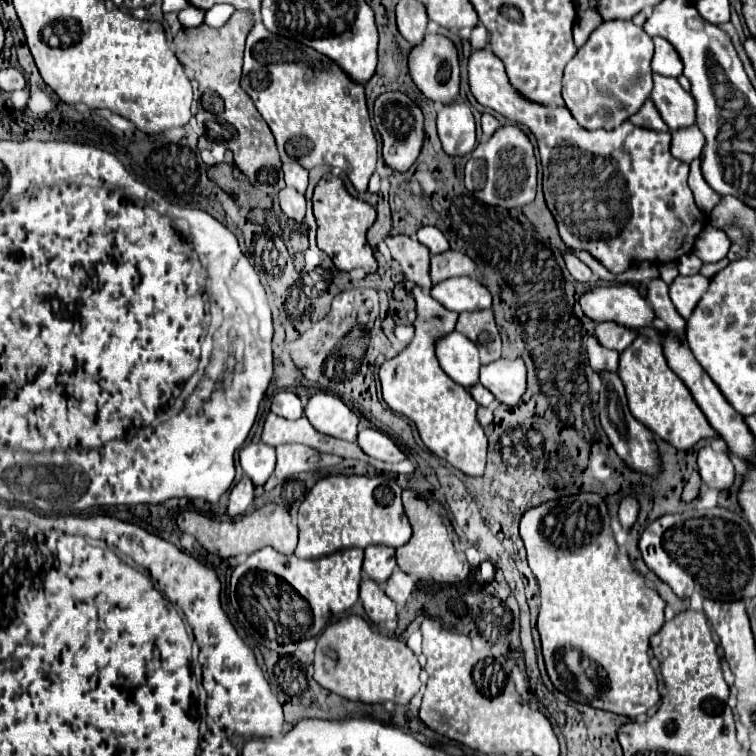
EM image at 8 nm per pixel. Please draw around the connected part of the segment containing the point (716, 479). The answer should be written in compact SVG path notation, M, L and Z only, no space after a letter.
M704 446L698 452L698 472L708 488L724 490L734 482L734 464L724 450Z

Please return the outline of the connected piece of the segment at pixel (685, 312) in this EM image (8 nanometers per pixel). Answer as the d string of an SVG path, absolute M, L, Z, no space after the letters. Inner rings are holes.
M702 274L686 276L686 278L678 276L670 284L670 298L682 318L688 320L688 316L692 316L692 308L696 308L700 296L708 292L708 284L710 284L710 278L704 278Z

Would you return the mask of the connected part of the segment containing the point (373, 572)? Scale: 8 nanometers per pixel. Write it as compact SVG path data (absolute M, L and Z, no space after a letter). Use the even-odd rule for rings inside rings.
M368 546L364 556L364 572L376 580L378 584L384 584L392 570L396 568L394 560L394 548L390 546Z

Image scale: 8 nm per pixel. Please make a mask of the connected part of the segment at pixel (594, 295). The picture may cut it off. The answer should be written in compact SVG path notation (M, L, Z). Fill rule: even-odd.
M630 284L588 290L580 296L580 306L594 322L616 320L616 324L634 330L650 328L656 318L652 306Z

